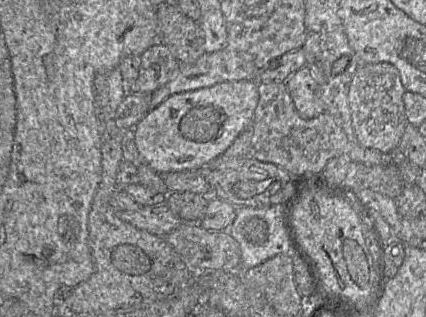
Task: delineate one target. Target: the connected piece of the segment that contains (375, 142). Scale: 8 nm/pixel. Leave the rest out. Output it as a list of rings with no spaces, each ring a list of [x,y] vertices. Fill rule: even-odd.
[[[388,62],[360,64],[351,80],[348,103],[352,126],[359,144],[384,153],[396,151],[408,120],[403,94],[406,92],[398,69]]]

